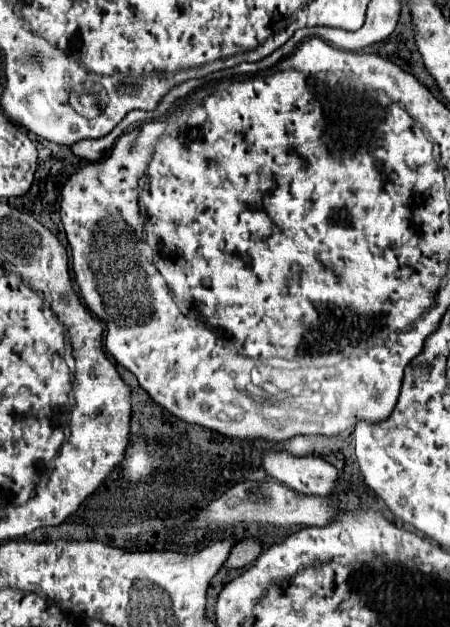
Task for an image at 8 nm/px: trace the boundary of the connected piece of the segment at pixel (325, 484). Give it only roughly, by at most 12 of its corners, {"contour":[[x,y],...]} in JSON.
{"contour":[[264,451],[272,479],[304,495],[330,495],[338,477],[320,457]]}

